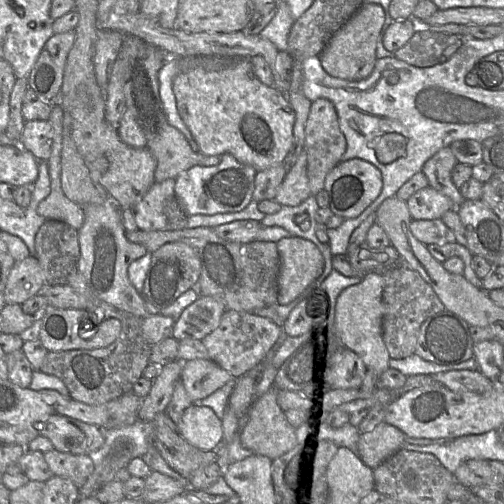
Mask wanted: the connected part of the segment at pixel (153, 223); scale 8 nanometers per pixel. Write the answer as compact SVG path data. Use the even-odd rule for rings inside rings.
M175 179L154 182L133 209L136 224L145 231L187 227L187 214L175 195Z

